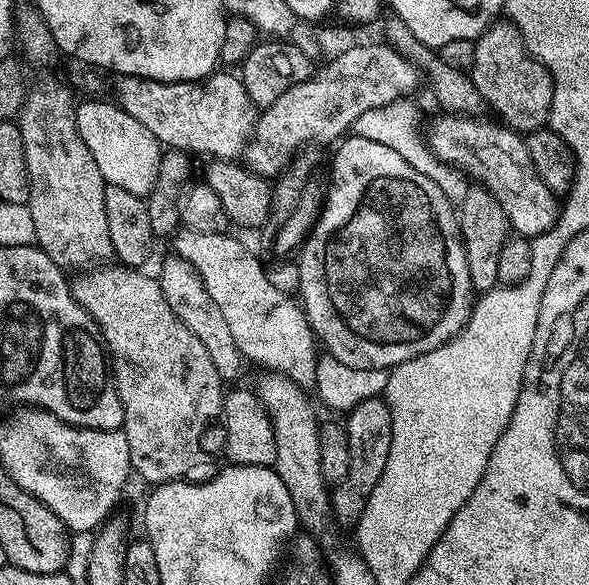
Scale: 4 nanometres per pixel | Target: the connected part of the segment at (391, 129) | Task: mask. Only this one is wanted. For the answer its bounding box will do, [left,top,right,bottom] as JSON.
[353,99,467,203]

